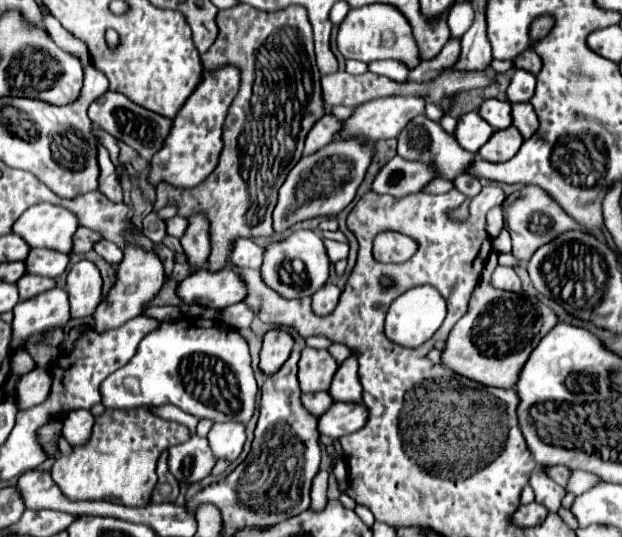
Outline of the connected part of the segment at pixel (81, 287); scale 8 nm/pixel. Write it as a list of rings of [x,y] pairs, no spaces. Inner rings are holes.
[[[79,260],[69,268],[67,292],[71,304],[71,318],[87,318],[101,302],[101,274],[89,260]]]

